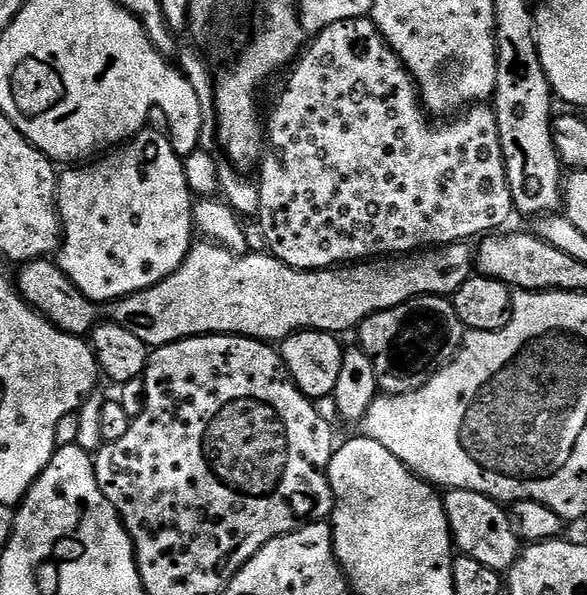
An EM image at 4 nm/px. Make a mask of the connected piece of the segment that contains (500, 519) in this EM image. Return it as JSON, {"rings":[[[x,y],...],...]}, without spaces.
{"rings":[[[461,488],[445,491],[442,499],[455,547],[463,555],[482,562],[482,566],[490,566],[501,574],[507,573],[522,551],[522,541],[510,522],[508,508],[491,496]]]}

